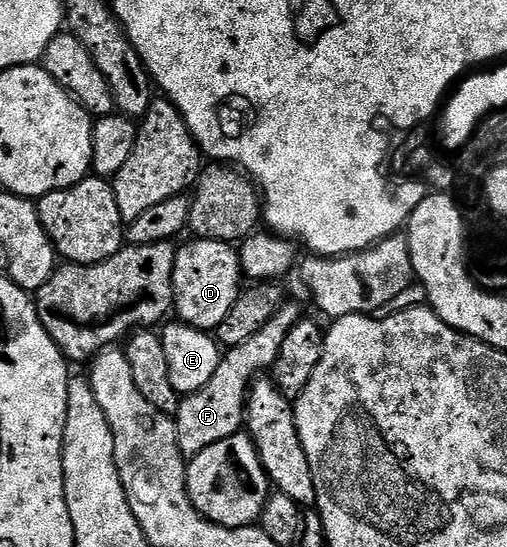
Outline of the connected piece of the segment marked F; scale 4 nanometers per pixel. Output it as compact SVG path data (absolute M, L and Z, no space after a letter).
M291 302L284 303L279 312L273 314L273 318L269 318L269 322L265 322L265 326L261 326L261 330L257 330L257 334L253 334L253 338L241 342L241 346L226 349L220 355L217 371L214 372L213 378L209 378L209 382L205 382L205 386L201 386L201 390L180 399L179 409L173 413L173 419L177 430L179 449L183 452L184 457L196 456L201 454L201 450L213 446L213 442L221 442L230 436L240 435L247 414L247 393L251 391L251 386L257 377L266 373L277 362L277 354L281 354L281 345L285 343L285 334L289 334L289 330L293 330L293 326L300 319L301 312L299 312L298 306Z

